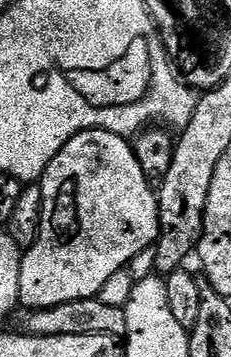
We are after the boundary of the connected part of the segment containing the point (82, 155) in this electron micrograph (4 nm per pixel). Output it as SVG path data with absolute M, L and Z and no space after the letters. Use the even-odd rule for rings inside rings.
M82 130L77 136L53 156L49 168L43 173L41 179L43 188L43 219L41 220L41 232L37 236L34 244L22 255L21 264L21 284L19 285L19 301L28 311L44 310L60 306L73 300L85 300L102 295L102 290L106 288L107 281L118 272L119 269L127 268L134 257L141 252L152 249L156 240L159 239L159 199L153 189L153 182L147 178L142 166L135 155L135 147L124 135L114 134L108 130Z

